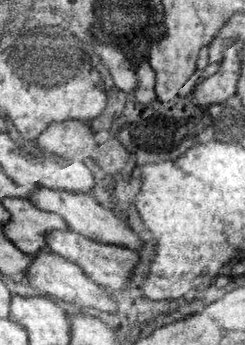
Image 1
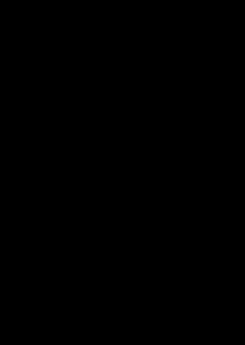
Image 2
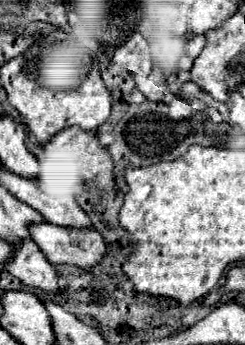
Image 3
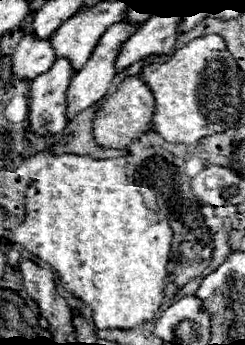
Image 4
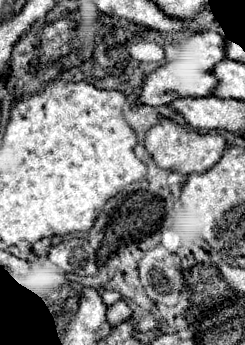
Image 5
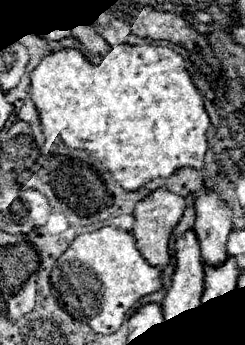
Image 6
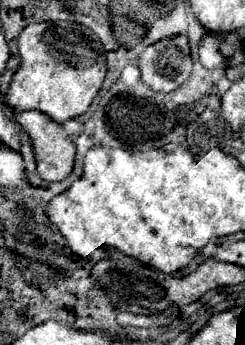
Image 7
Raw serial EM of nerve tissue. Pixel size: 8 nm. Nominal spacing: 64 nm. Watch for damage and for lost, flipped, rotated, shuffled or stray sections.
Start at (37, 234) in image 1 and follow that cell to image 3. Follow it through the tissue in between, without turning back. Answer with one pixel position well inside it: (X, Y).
(7, 218)

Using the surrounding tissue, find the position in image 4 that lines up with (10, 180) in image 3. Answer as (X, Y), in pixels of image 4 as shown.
(105, 49)

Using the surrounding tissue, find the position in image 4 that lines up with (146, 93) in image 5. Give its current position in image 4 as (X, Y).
(55, 118)

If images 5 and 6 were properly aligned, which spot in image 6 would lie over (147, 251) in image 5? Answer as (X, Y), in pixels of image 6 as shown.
(46, 192)

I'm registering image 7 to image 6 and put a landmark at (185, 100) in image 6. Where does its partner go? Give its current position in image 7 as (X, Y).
(134, 244)

